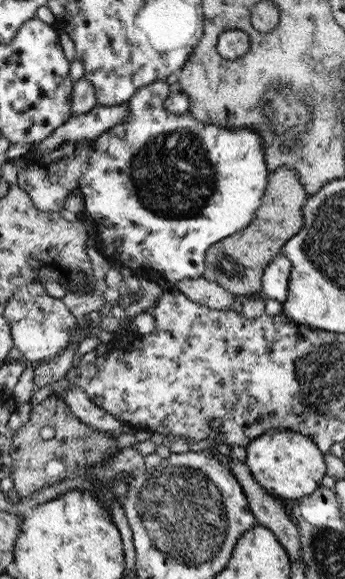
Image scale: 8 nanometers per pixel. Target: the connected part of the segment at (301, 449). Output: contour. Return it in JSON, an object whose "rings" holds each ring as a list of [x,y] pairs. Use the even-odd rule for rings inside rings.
{"rings":[[[290,429],[264,431],[260,438],[245,449],[247,452],[245,463],[255,479],[264,484],[266,491],[276,498],[298,500],[312,495],[318,490],[322,478],[326,476],[323,451],[318,450],[311,437],[303,433]]]}

